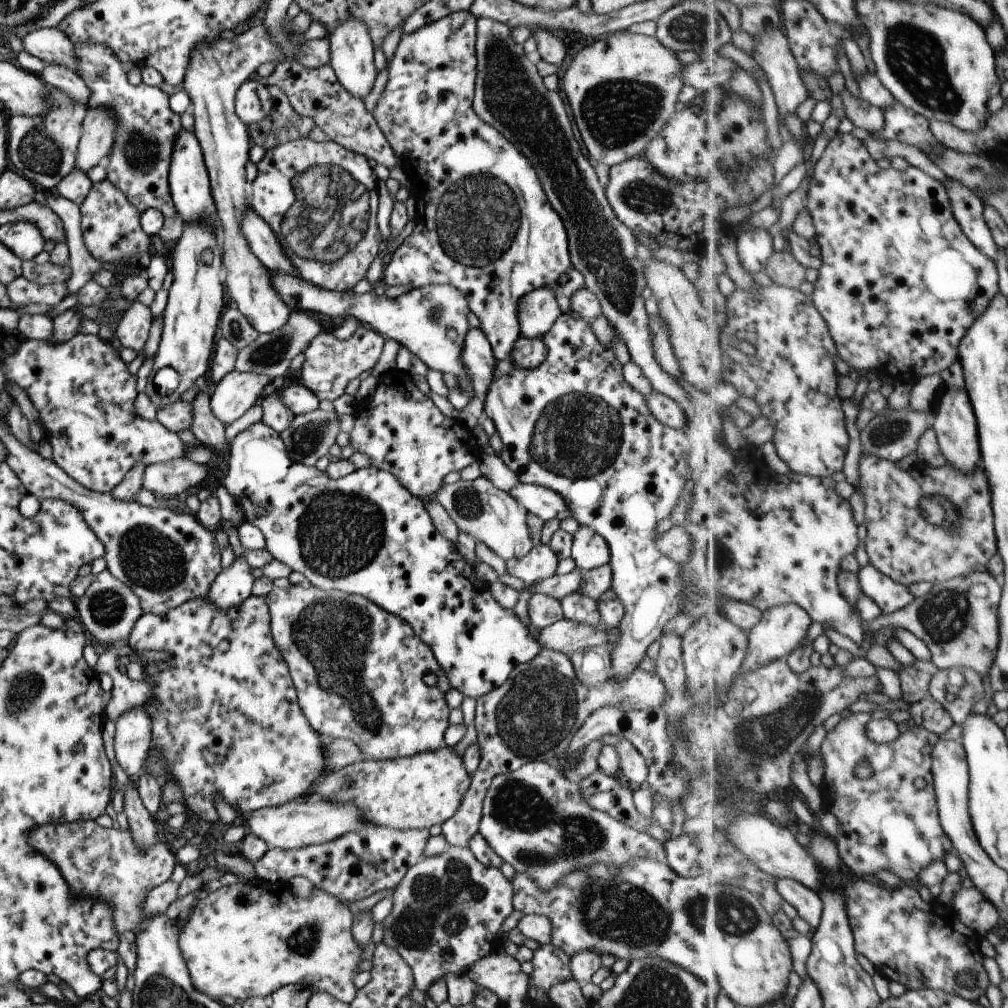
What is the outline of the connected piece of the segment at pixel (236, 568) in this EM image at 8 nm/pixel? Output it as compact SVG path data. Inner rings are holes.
M240 556L226 566L216 576L207 594L210 608L216 606L218 610L236 608L252 595L252 586L256 581L250 572L251 566L244 556Z

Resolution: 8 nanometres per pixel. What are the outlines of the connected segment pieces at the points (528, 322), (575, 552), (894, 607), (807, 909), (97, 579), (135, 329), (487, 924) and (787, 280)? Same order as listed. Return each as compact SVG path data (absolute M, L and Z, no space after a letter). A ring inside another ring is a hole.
M552 288L534 289L518 302L520 334L528 338L541 338L546 332L550 332L550 328L562 314Z
M579 526L573 534L571 557L577 568L589 571L609 564L610 549L606 540L590 526Z
M872 564L863 568L859 576L863 593L876 600L885 615L895 614L917 600L907 585L895 582L886 574L880 573Z
M780 878L777 887L782 897L796 908L799 917L811 923L815 932L822 925L825 914L825 903L820 892L790 878Z
M107 569L92 578L92 583L88 586L86 593L75 600L75 608L79 622L90 639L111 649L115 642L129 641L136 622L144 613L138 596Z
M135 300L129 304L122 314L120 323L116 328L116 335L123 348L132 348L140 353L144 344L148 342L152 324L150 307Z
M452 845L444 854L422 858L411 866L391 897L394 904L392 912L382 921L382 942L394 948L410 966L415 986L422 992L427 992L437 977L446 973L468 973L474 962L488 956L492 952L492 940L513 911L513 886L502 871L482 865L469 847L458 848Z
M775 252L768 262L765 273L773 283L798 289L807 280L809 268L798 262L792 252Z

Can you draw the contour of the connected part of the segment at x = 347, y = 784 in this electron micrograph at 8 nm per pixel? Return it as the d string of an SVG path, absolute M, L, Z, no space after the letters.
M442 746L432 752L422 752L410 757L394 758L392 760L374 760L365 758L362 762L356 762L339 768L335 771L322 774L308 796L312 798L314 794L320 798L316 800L326 800L332 804L354 804L360 812L362 818L368 823L376 826L390 827L400 830L408 829L429 829L432 825L441 825L448 820L462 804L462 798L466 796L471 785L471 776L464 768L462 756L457 756L450 746Z

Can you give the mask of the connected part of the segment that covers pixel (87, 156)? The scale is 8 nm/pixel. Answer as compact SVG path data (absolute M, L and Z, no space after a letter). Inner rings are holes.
M102 106L86 110L86 118L82 120L82 136L79 140L75 166L87 173L90 168L108 156L114 144L118 120L112 110Z

